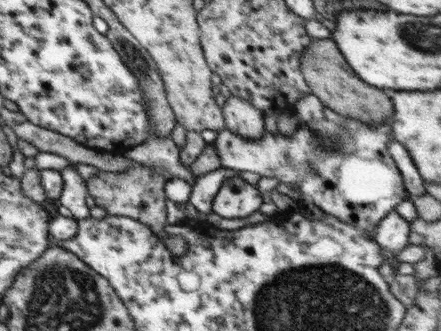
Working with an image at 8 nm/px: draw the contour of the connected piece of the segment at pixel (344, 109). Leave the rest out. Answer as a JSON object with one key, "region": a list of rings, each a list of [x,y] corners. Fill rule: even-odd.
{"region":[[[313,38],[310,46],[304,50],[300,59],[300,70],[304,75],[307,87],[315,94],[325,107],[329,107],[342,116],[352,116],[366,125],[375,126],[385,123],[393,115],[393,103],[385,91],[369,87],[348,65],[333,38]],[[327,81],[335,81],[327,85]]]}

